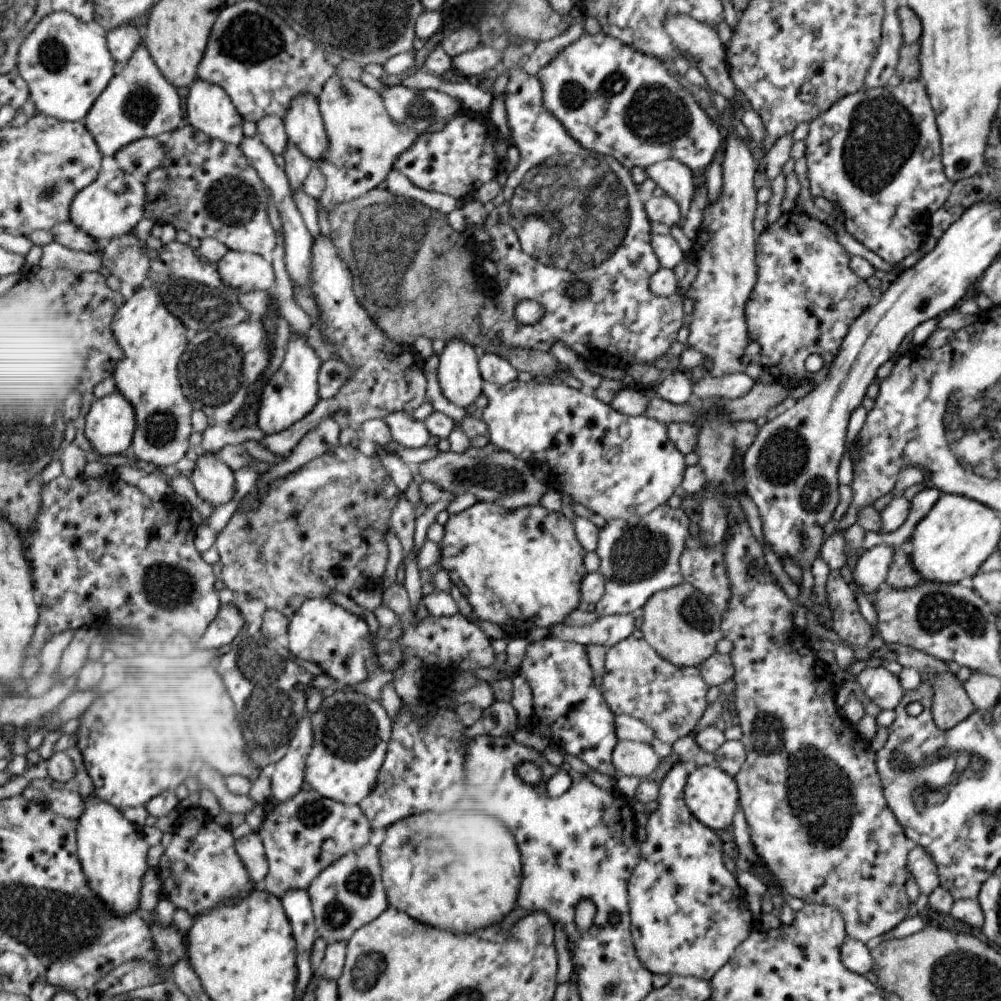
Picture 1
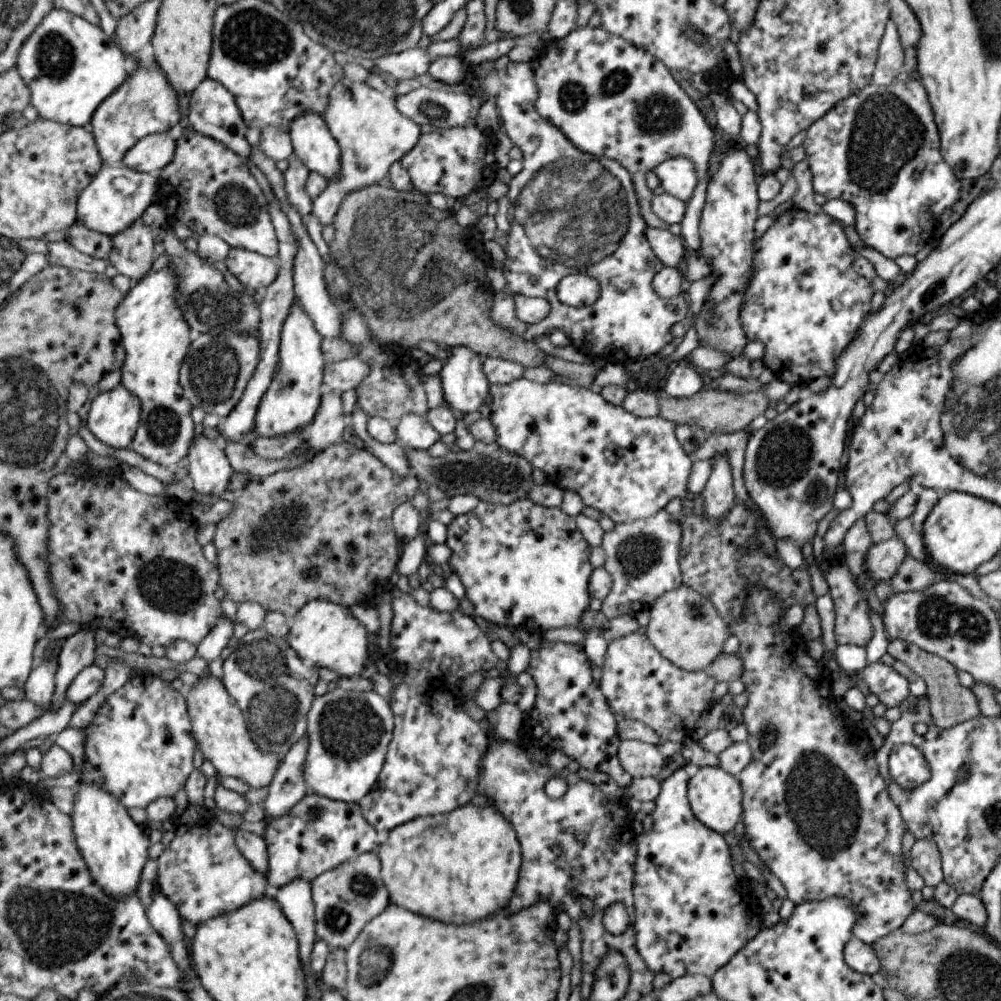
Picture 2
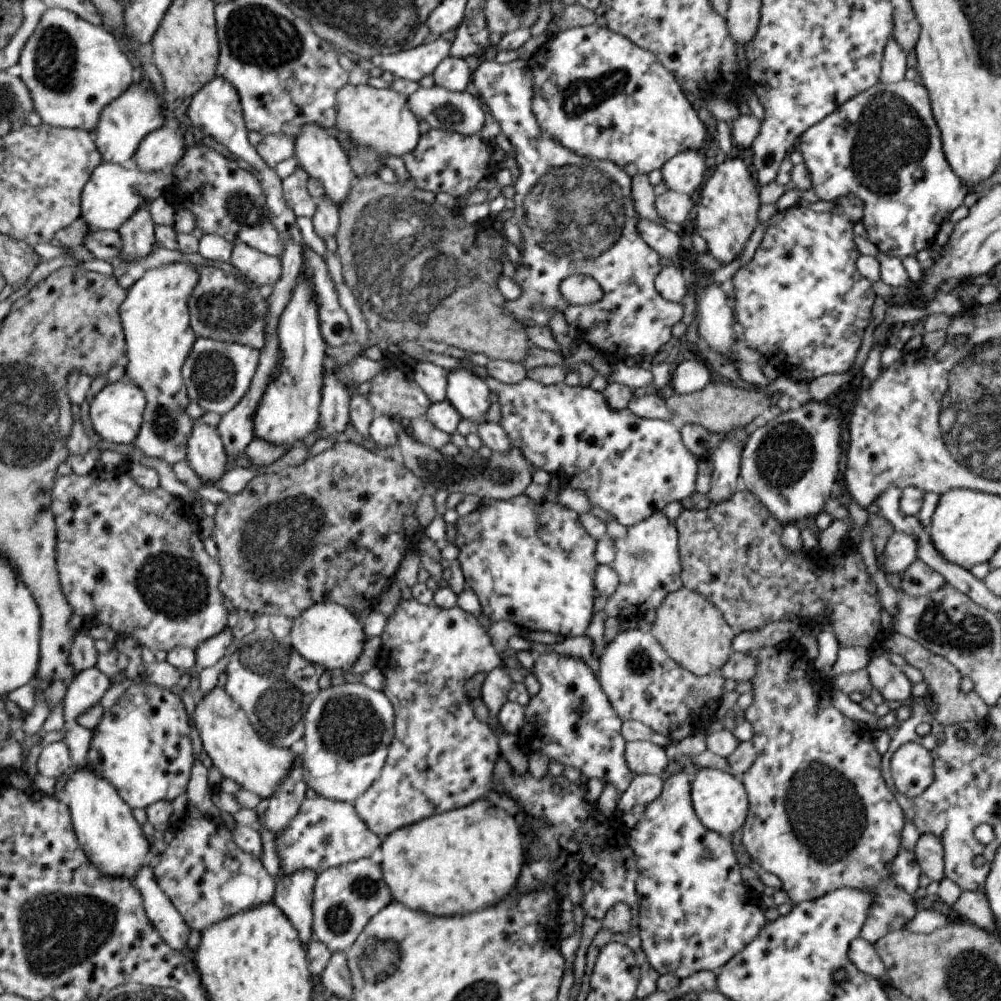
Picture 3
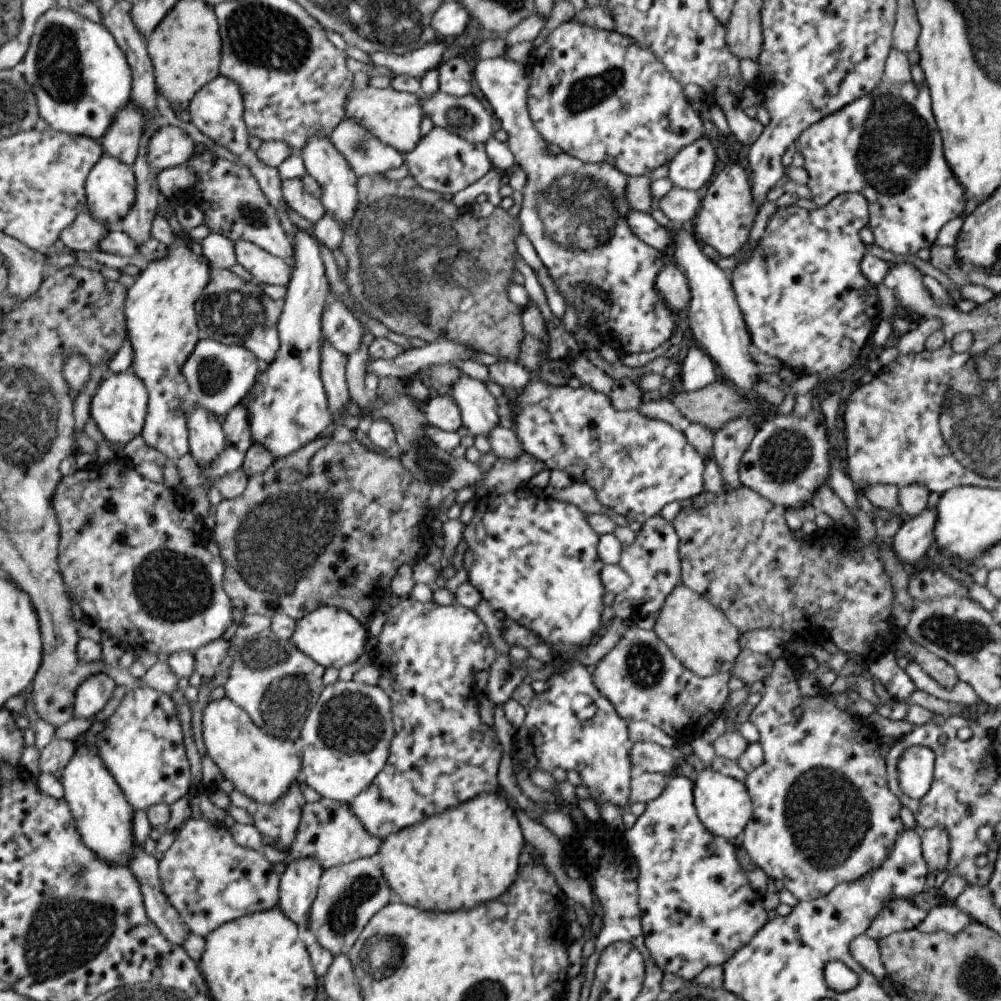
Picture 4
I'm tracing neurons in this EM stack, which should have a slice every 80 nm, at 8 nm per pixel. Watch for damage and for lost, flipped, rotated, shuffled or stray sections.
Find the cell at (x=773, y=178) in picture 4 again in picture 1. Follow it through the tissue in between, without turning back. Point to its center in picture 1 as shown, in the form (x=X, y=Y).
(x=809, y=35)

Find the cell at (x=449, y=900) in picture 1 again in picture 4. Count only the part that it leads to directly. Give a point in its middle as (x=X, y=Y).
(x=467, y=855)

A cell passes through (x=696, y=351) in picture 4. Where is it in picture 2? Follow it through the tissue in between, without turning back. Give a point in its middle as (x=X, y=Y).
(x=683, y=383)

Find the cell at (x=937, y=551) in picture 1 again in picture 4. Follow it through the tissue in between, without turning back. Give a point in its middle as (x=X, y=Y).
(x=969, y=520)

